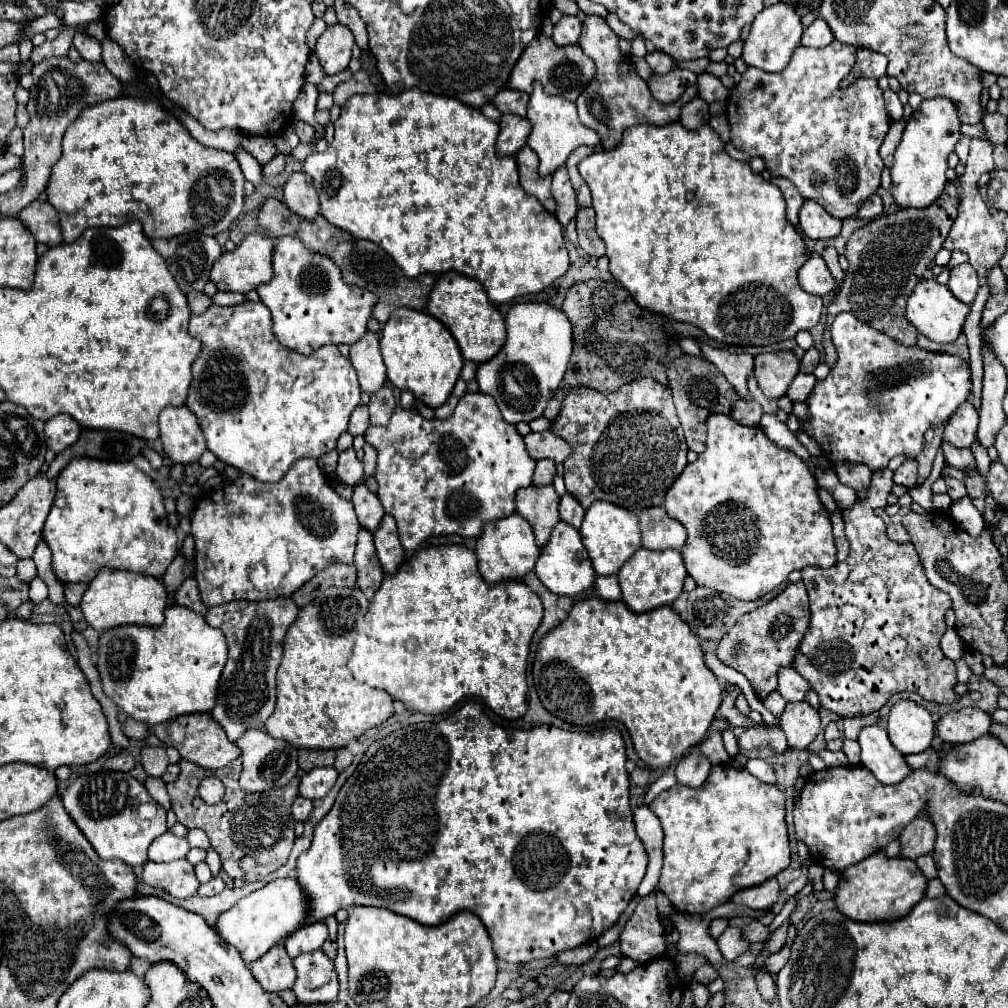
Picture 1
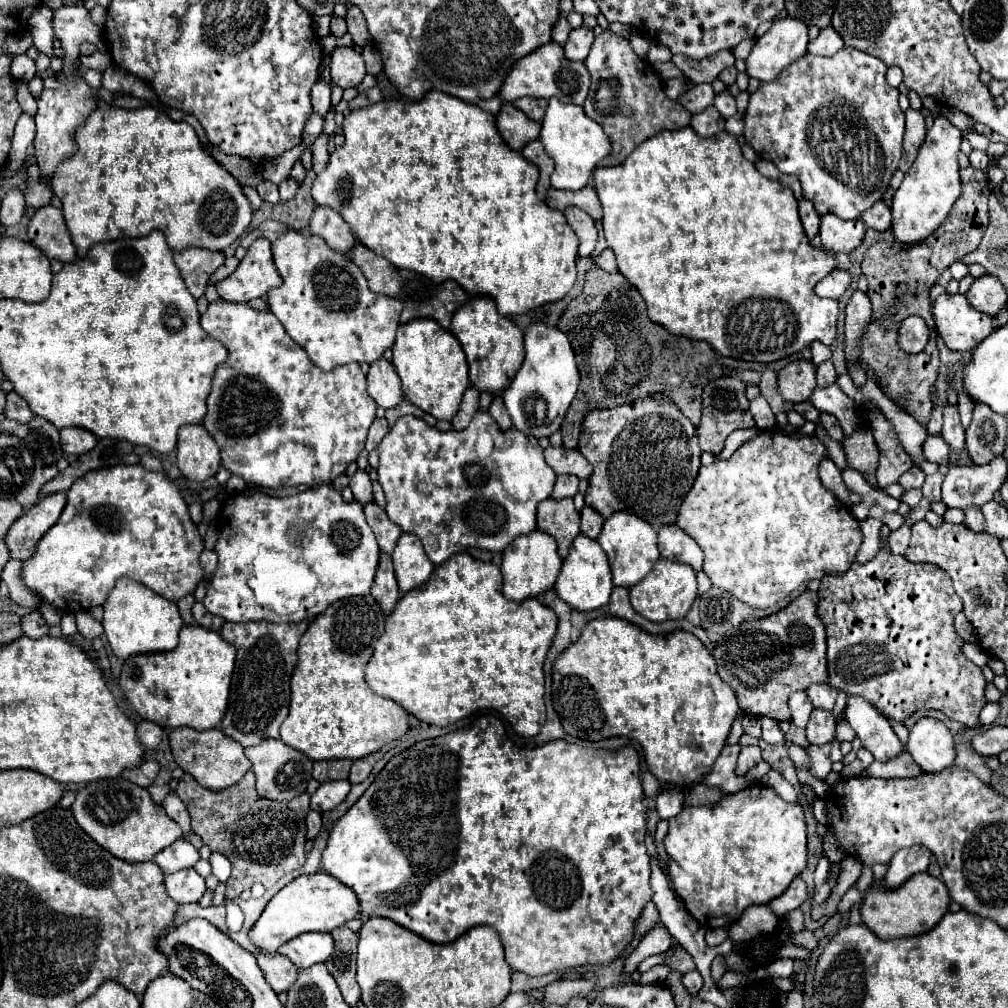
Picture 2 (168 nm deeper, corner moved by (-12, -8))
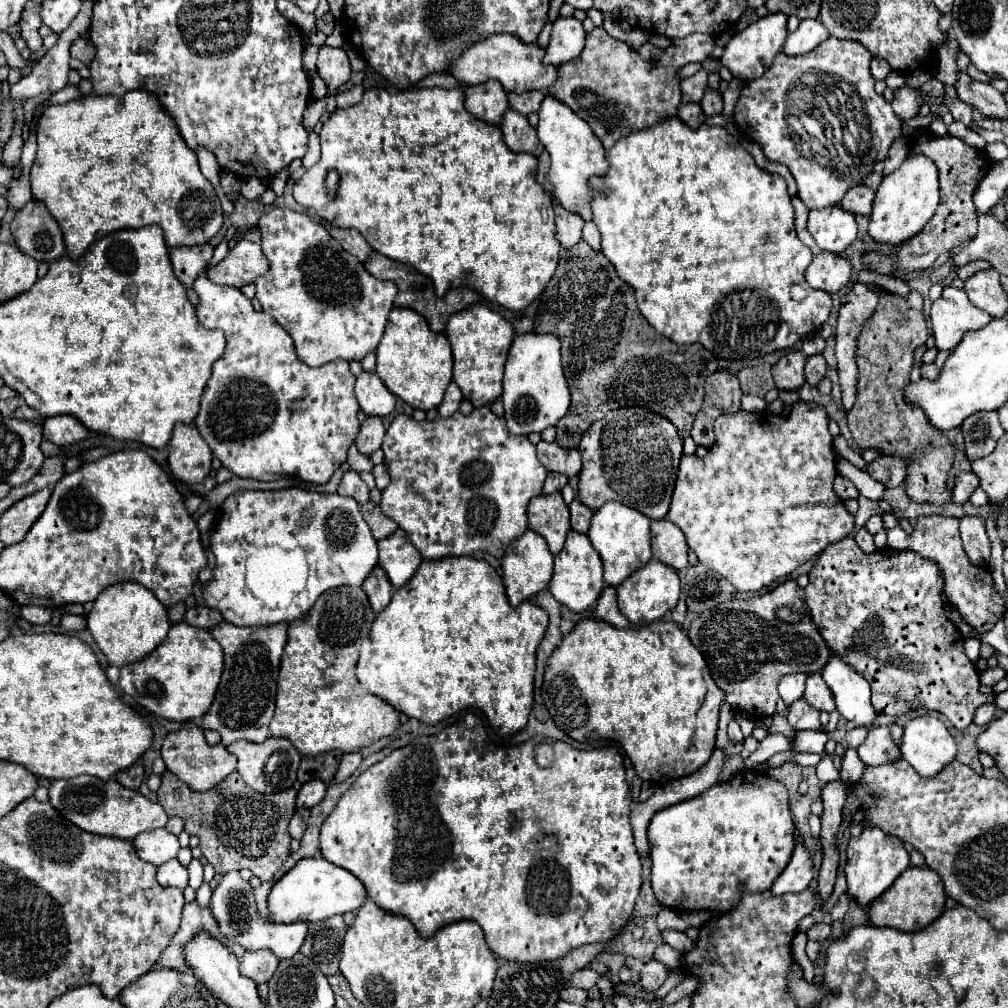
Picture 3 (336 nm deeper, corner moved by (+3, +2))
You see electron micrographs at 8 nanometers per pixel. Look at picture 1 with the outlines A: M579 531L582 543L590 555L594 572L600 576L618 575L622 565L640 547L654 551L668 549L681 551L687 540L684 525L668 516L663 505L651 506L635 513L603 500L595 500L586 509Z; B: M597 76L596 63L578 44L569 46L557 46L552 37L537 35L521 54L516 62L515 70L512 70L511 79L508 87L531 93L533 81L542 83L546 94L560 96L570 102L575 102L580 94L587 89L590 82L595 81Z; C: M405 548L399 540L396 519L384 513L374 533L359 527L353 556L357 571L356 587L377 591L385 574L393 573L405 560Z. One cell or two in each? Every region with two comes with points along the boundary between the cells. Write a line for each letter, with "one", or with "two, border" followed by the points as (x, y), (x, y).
A: two, border (637, 513), (639, 530), (642, 546)
B: one
C: two, border (373, 533), (372, 539), (375, 554), (385, 573)

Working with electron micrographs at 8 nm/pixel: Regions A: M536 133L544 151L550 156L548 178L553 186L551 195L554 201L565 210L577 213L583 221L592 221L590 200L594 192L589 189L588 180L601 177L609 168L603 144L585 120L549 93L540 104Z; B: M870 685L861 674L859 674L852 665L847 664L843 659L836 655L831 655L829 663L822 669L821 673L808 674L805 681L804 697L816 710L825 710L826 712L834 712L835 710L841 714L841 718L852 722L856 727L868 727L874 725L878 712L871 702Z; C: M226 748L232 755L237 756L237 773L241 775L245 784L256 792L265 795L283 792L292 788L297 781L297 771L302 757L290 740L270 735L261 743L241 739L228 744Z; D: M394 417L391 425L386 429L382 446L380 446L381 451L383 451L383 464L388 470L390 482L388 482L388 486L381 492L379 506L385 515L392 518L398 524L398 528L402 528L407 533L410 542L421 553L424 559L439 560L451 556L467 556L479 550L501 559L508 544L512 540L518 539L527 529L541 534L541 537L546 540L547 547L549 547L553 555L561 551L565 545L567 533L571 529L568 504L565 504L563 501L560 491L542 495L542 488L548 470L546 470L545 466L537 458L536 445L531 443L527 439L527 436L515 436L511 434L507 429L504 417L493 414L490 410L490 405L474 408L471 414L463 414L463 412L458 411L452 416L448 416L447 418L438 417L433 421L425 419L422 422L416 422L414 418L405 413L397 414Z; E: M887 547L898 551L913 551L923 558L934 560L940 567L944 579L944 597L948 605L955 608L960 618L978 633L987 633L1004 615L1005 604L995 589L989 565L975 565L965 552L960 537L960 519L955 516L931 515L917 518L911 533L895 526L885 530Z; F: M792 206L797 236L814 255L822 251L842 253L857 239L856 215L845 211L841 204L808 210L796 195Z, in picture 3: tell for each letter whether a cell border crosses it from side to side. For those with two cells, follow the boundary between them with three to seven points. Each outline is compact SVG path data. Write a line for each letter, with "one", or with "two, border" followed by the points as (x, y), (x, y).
A: one
B: two, border (821, 673), (820, 675), (824, 683), (832, 694), (836, 709)
C: one
D: two, border (541, 495), (535, 495), (528, 502), (526, 510), (528, 528)
E: one
F: two, border (810, 210), (807, 215), (806, 228), (821, 251)

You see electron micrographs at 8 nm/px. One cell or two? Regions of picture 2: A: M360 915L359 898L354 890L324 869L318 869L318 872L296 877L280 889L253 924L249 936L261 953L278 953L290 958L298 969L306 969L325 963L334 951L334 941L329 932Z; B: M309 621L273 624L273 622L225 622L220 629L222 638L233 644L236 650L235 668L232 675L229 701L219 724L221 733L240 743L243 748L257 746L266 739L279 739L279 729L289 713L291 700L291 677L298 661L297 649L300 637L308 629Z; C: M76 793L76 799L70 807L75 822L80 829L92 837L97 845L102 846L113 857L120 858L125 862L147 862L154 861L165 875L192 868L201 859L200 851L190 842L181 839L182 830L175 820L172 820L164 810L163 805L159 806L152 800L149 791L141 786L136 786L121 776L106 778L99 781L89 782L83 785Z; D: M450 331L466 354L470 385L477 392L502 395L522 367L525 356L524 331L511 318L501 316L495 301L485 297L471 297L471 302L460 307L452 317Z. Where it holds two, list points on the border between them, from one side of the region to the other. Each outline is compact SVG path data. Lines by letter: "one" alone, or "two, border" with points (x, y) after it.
A: two, border (328, 933), (316, 931), (300, 933), (286, 941), (277, 952)
B: one
C: two, border (180, 839), (164, 847), (153, 860)
D: one

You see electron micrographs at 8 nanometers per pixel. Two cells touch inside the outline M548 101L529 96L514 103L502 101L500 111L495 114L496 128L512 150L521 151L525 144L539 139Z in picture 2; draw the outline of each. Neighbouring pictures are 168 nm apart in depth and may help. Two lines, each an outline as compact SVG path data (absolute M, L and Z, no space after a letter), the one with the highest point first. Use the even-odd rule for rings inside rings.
M524 96L523 98L515 100L514 106L524 111L524 114L526 114L528 118L531 118L531 120L542 121L546 109L548 109L548 101L549 100Z
M502 101L495 119L498 132L512 150L521 151L525 144L539 139L541 121L531 120L524 111L516 108L514 103Z

